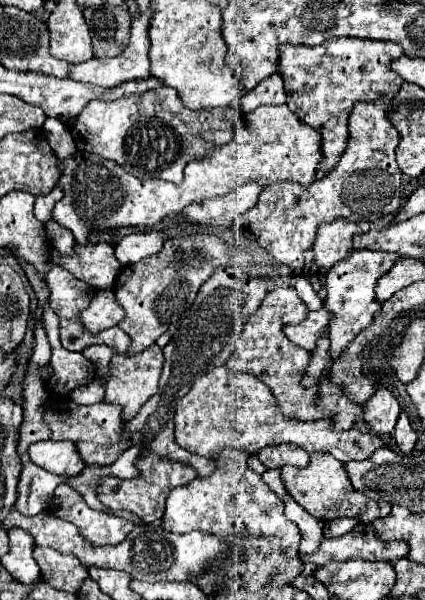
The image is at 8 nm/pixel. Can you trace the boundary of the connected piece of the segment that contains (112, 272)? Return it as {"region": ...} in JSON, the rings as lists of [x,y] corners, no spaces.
{"region":[[[108,243],[76,245],[74,257],[58,257],[54,255],[54,251],[50,251],[50,261],[64,265],[74,277],[102,291],[114,287],[114,281],[122,269],[118,259],[114,257],[112,245]]]}

